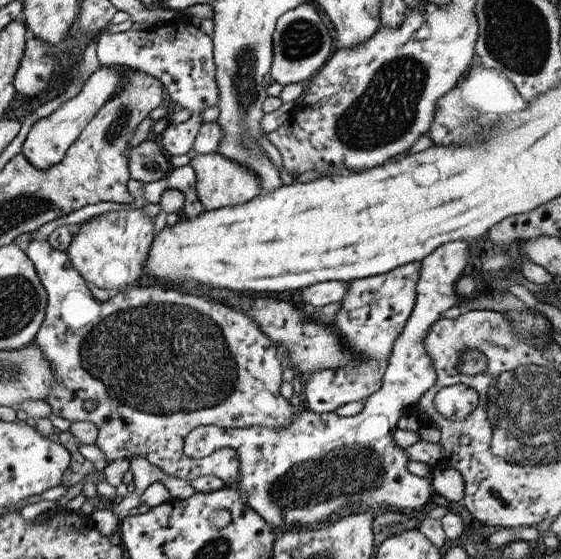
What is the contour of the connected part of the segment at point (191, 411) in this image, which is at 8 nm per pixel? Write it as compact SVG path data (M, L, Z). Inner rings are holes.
M47 239L31 240L24 250L28 258L34 263L34 268L48 297L45 319L36 333L34 341L31 343L37 346L39 353L43 353L43 359L51 365L51 372L55 375L55 382L53 382L47 398L43 401L51 406L51 415L55 415L55 417L63 417L63 419L72 423L75 421L95 423L97 429L99 429L96 445L104 453L107 461L125 460L132 455L140 455L148 458L159 469L166 471L169 475L179 477L179 479L193 481L204 475L214 475L225 481L227 486L233 486L235 481L239 479L240 457L238 453L231 447L223 447L201 459L187 457L184 452L184 441L187 435L193 429L205 425L226 429L249 428L252 426L287 428L291 424L291 420L295 418L295 407L292 407L291 403L289 403L290 401L282 397L280 393L281 384L283 383L283 356L276 348L276 343L269 336L266 336L260 325L256 324L256 321L252 320L244 311L219 302L205 301L205 297L195 295L195 293L191 293L191 295L185 293L183 295L183 293L161 289L161 287L157 286L131 286L125 291L113 293L109 301L101 302L85 286L84 277L81 277L79 270L75 269L66 252L53 249ZM89 400L97 403L95 411L85 411L84 404Z

